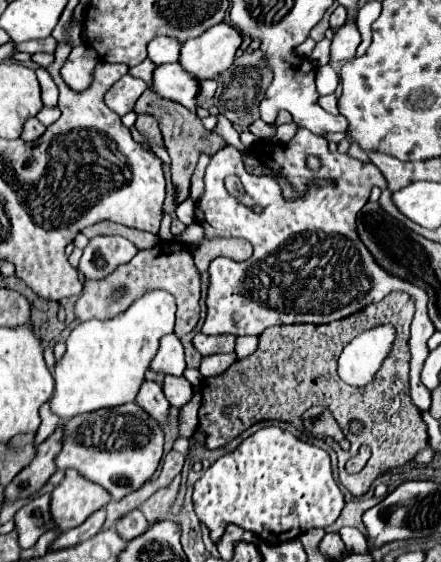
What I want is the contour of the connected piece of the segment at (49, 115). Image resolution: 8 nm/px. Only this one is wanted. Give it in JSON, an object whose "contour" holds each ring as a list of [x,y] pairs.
{"contour":[[[44,106],[36,117],[45,127],[48,127],[57,121],[60,115],[61,111],[59,110],[58,106],[55,108],[47,108]]]}

